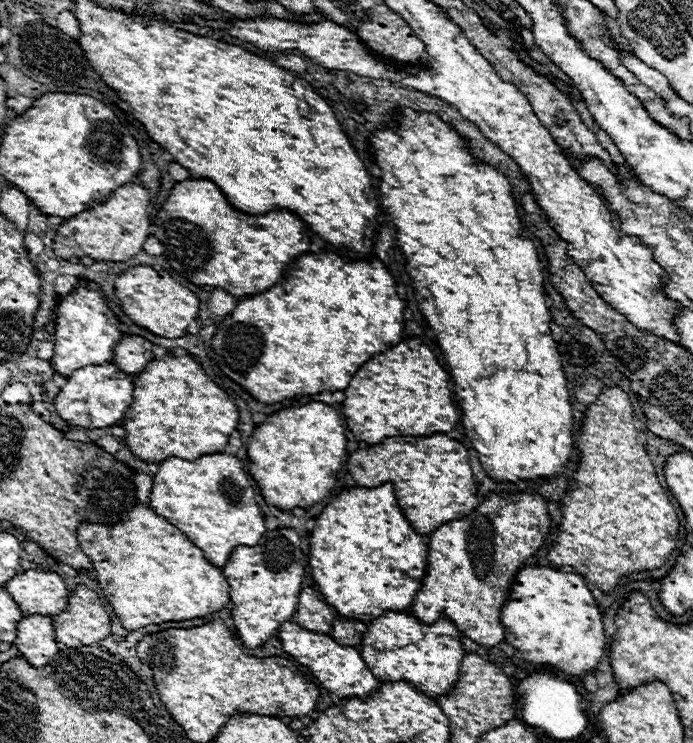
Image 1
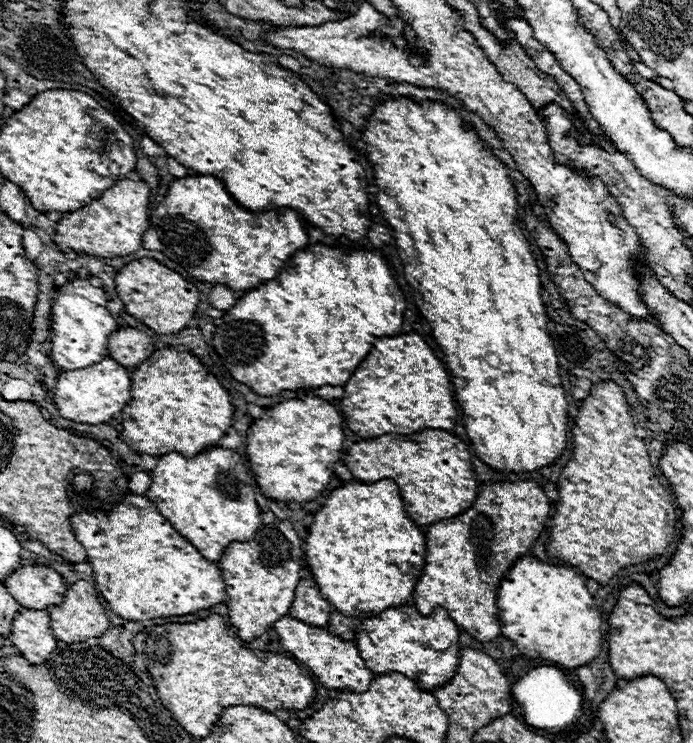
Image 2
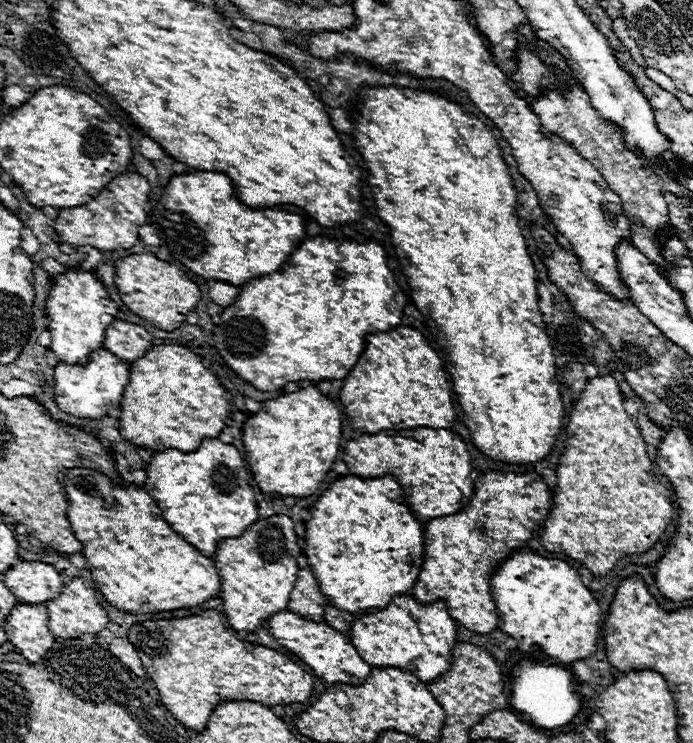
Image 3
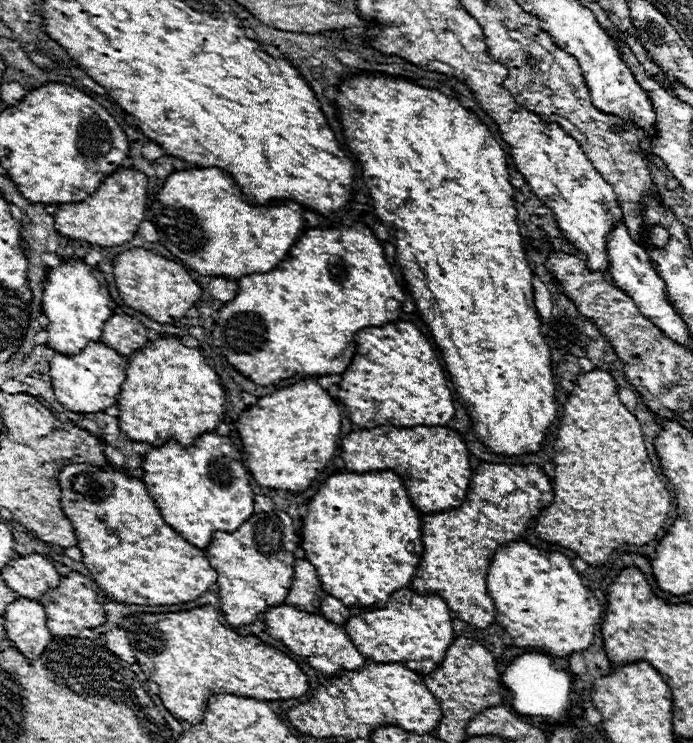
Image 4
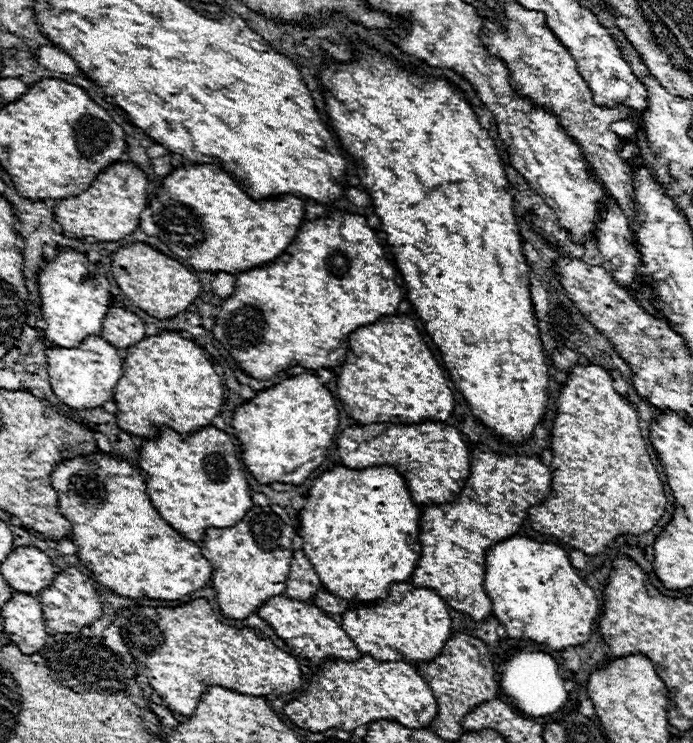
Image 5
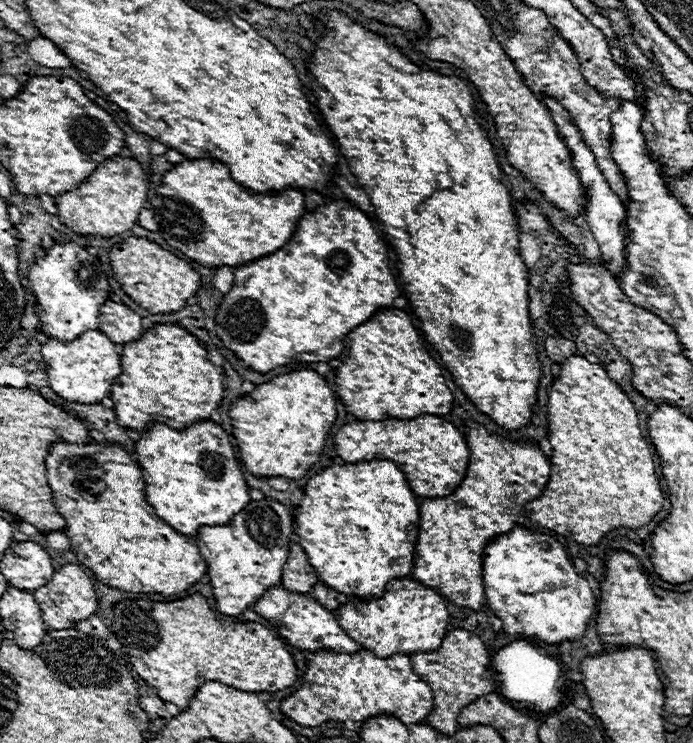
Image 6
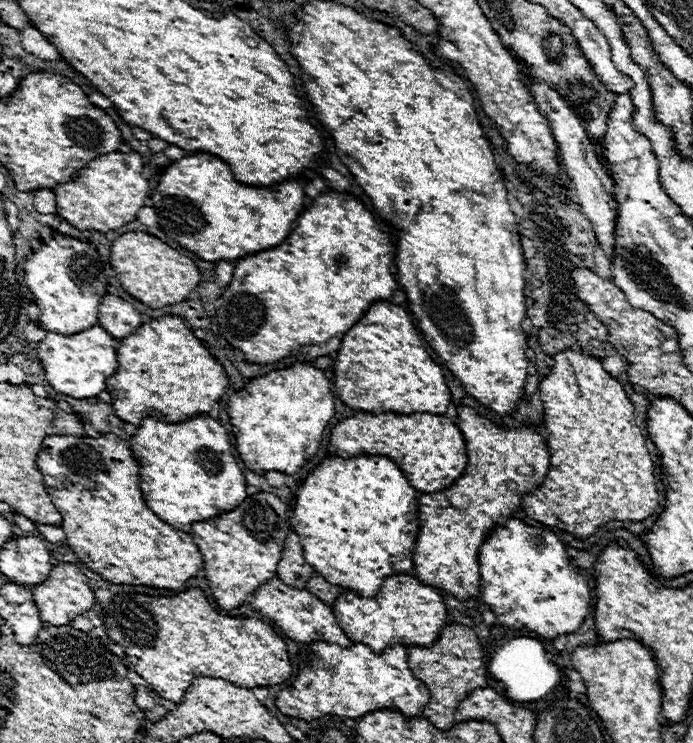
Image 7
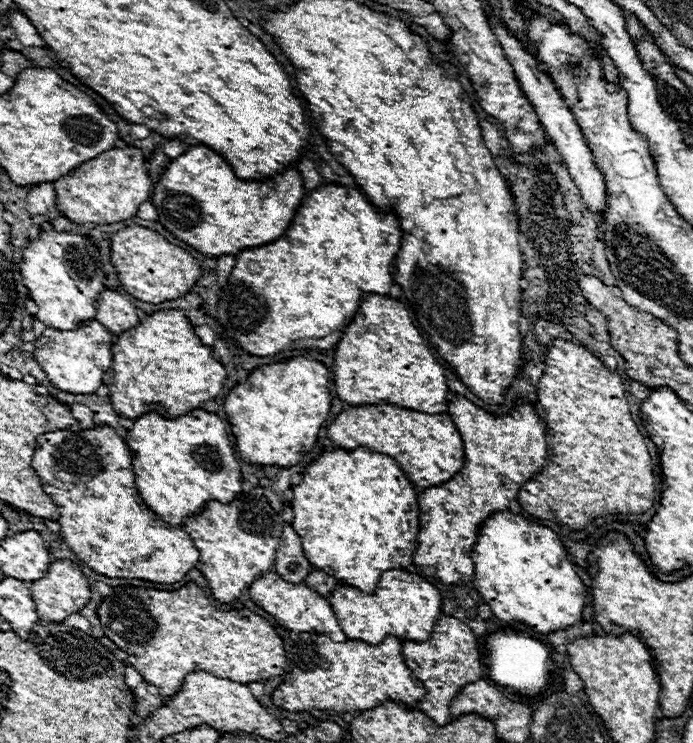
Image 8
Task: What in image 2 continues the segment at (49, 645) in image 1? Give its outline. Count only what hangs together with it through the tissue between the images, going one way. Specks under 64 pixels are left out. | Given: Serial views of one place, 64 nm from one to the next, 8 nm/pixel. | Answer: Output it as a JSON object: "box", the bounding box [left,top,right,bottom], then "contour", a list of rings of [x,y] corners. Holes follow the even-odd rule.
{"box":[8,608,56,664],"contour":[[[22,608],[12,622],[8,640],[22,652],[22,656],[30,664],[42,664],[56,648],[56,638],[50,632],[48,612]]]}

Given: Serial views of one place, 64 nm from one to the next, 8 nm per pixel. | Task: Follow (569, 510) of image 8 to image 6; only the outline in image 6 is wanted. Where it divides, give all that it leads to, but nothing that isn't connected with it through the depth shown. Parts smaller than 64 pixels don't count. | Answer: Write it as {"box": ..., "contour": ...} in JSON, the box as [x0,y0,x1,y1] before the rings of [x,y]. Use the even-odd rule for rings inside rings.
{"box":[524,356,664,546],"contour":[[[570,356],[570,358],[564,358],[560,362],[560,376],[546,388],[548,392],[548,440],[552,444],[552,458],[550,458],[550,466],[552,466],[552,474],[548,478],[548,484],[546,488],[542,490],[542,494],[534,500],[530,500],[526,506],[524,506],[524,512],[528,514],[528,518],[538,527],[552,530],[552,532],[558,532],[562,536],[566,536],[568,540],[574,540],[582,546],[592,546],[596,544],[604,534],[608,534],[612,528],[618,528],[618,526],[626,526],[626,528],[640,528],[644,524],[648,524],[654,514],[662,508],[662,502],[664,502],[664,496],[660,492],[660,486],[658,486],[658,478],[654,474],[654,462],[652,462],[652,454],[648,450],[648,444],[640,432],[640,426],[638,426],[638,414],[628,398],[628,394],[608,378],[606,370],[600,366],[600,364],[594,364],[594,362],[588,362],[586,358],[582,356]]]}

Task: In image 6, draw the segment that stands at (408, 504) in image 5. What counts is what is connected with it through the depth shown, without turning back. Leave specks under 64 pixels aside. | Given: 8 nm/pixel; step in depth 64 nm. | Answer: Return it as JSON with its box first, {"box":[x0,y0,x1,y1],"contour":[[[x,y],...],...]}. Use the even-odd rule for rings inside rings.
{"box":[294,460,418,600],"contour":[[[388,460],[332,464],[308,480],[304,498],[294,510],[294,526],[300,538],[298,544],[304,548],[310,566],[314,566],[318,578],[326,586],[346,596],[374,600],[384,594],[384,586],[392,578],[408,576],[414,566],[414,546],[418,538],[418,500],[404,474]]]}

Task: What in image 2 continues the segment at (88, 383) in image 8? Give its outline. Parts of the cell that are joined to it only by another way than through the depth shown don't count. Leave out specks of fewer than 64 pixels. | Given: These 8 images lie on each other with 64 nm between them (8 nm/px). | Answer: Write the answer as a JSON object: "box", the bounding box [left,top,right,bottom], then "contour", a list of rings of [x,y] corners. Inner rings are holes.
{"box":[56,356,132,424],"contour":[[[106,356],[102,362],[78,368],[78,370],[60,370],[56,380],[56,408],[58,412],[74,422],[86,422],[86,424],[102,424],[114,418],[114,414],[122,412],[126,402],[130,400],[130,384],[132,384],[132,372],[128,372],[124,366],[114,362],[114,358]]]}

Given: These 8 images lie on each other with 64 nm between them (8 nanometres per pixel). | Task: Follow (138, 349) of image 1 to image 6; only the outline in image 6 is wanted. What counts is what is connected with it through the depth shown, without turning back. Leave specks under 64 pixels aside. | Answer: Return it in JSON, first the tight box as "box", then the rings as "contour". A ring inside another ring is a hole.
{"box":[100,300,142,344],"contour":[[[106,300],[100,310],[100,330],[114,342],[114,344],[126,344],[142,334],[142,316],[128,308],[126,304],[118,304],[112,300]]]}

